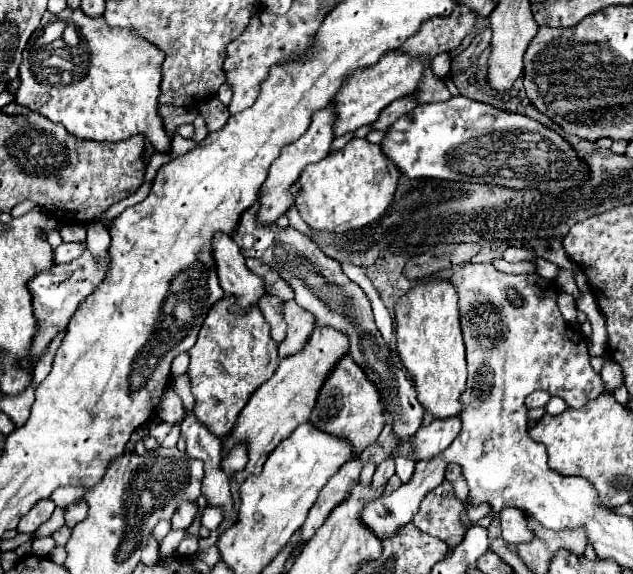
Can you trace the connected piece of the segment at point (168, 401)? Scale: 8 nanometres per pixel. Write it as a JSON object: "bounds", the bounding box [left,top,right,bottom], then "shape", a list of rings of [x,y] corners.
{"bounds":[157,389,186,425],"shape":[[[171,389],[165,391],[161,402],[157,407],[157,411],[157,415],[160,416],[162,422],[168,422],[171,425],[181,423],[186,414],[181,399],[178,395],[175,395]]]}

